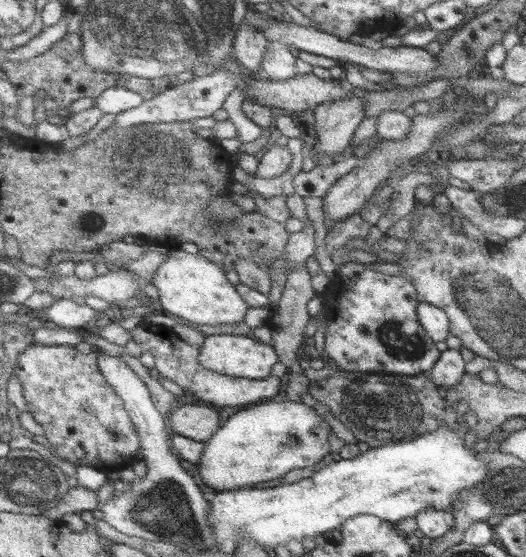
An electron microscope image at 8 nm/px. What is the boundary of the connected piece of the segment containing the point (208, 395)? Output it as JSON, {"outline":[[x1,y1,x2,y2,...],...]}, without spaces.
{"outline":[[141,323,130,330,133,340,136,341,143,350,154,355,158,372,161,376,171,379,181,386,186,393,193,394,196,399,203,400,207,405,217,405,224,407,240,407,246,405,258,405,264,399,276,398,282,389,282,379,271,376,268,379,255,380,242,377,224,375,212,369,204,367,201,363,201,349,186,343,174,330,166,326,154,323]]}

